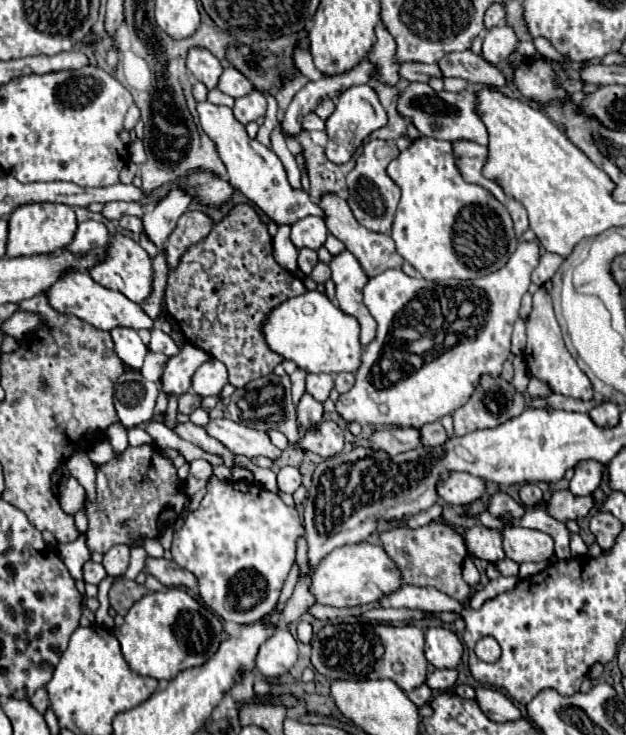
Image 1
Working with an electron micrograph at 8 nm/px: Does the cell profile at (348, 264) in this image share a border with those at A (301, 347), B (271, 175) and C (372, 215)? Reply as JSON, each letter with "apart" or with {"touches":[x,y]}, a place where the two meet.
{"A":{"touches":[354,317]},"B":"apart","C":"apart"}

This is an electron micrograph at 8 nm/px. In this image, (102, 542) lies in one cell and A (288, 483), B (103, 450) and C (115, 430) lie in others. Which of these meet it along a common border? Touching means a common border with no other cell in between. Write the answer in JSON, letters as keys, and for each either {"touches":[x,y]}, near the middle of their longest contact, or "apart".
{"A":"apart","B":{"touches":[106,462]},"C":{"touches":[122,452]}}

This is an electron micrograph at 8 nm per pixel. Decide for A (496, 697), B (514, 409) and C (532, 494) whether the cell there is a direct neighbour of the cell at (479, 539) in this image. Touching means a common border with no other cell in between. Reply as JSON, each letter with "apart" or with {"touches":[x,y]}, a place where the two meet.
{"A":"apart","B":"apart","C":"apart"}

